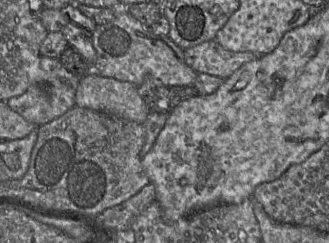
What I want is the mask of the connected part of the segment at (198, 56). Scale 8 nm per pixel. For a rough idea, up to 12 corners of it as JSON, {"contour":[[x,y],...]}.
{"contour":[[215,40],[184,49],[197,74],[229,78],[262,55],[226,50]]}

